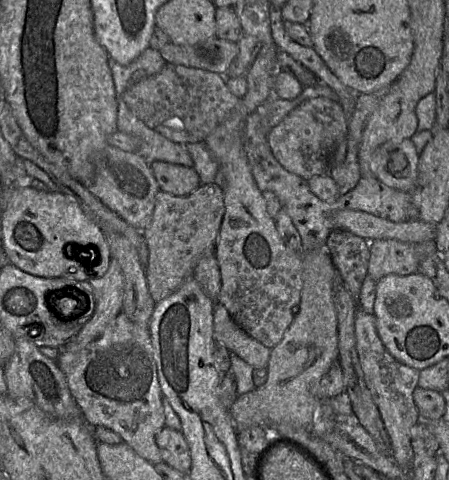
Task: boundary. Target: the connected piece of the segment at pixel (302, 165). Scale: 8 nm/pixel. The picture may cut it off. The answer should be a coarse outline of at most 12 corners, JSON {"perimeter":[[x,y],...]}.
{"perimeter":[[325,97],[269,132],[274,158],[305,181],[329,174],[348,116]]}

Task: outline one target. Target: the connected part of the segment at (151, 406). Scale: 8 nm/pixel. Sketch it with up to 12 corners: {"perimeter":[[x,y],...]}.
{"perimeter":[[121,312],[64,373],[87,423],[163,461],[149,327]]}

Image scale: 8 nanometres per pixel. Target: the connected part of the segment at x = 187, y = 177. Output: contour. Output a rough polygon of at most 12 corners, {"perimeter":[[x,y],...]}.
{"perimeter":[[151,161],[159,188],[185,196],[200,185],[193,167]]}

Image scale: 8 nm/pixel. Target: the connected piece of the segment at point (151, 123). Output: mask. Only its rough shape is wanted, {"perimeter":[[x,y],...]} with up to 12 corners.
{"perimeter":[[171,63],[123,94],[139,120],[204,142],[239,99],[222,75]]}

